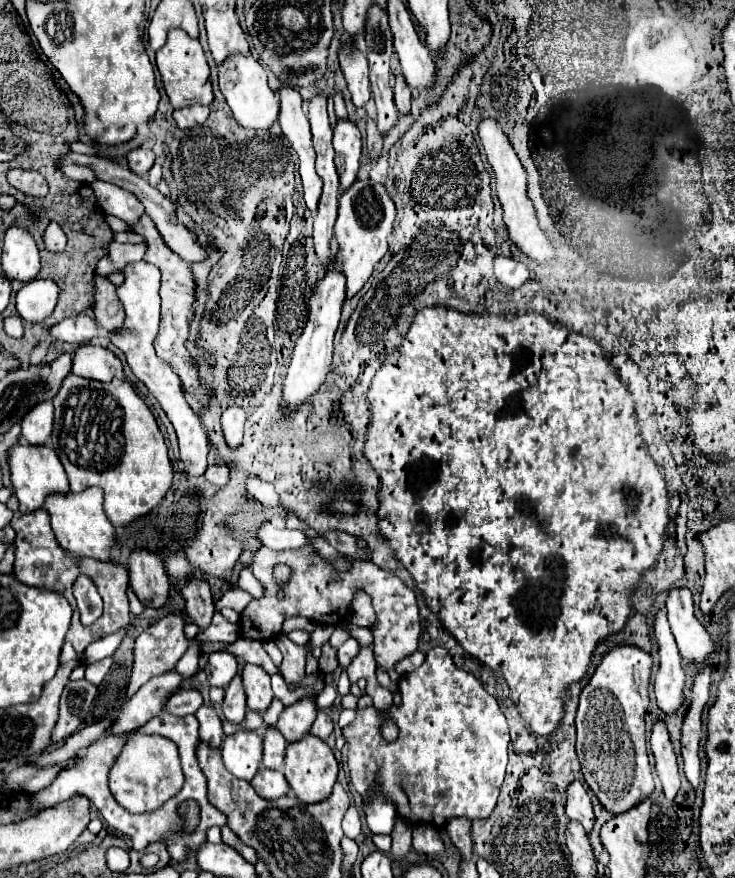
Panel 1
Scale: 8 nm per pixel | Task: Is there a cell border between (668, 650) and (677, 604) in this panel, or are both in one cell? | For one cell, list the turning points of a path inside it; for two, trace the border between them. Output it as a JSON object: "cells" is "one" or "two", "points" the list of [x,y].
{"cells":"two","points":[[665,609],[667,609],[667,619],[672,634],[676,639],[676,644],[678,645],[681,657],[683,659]]}

